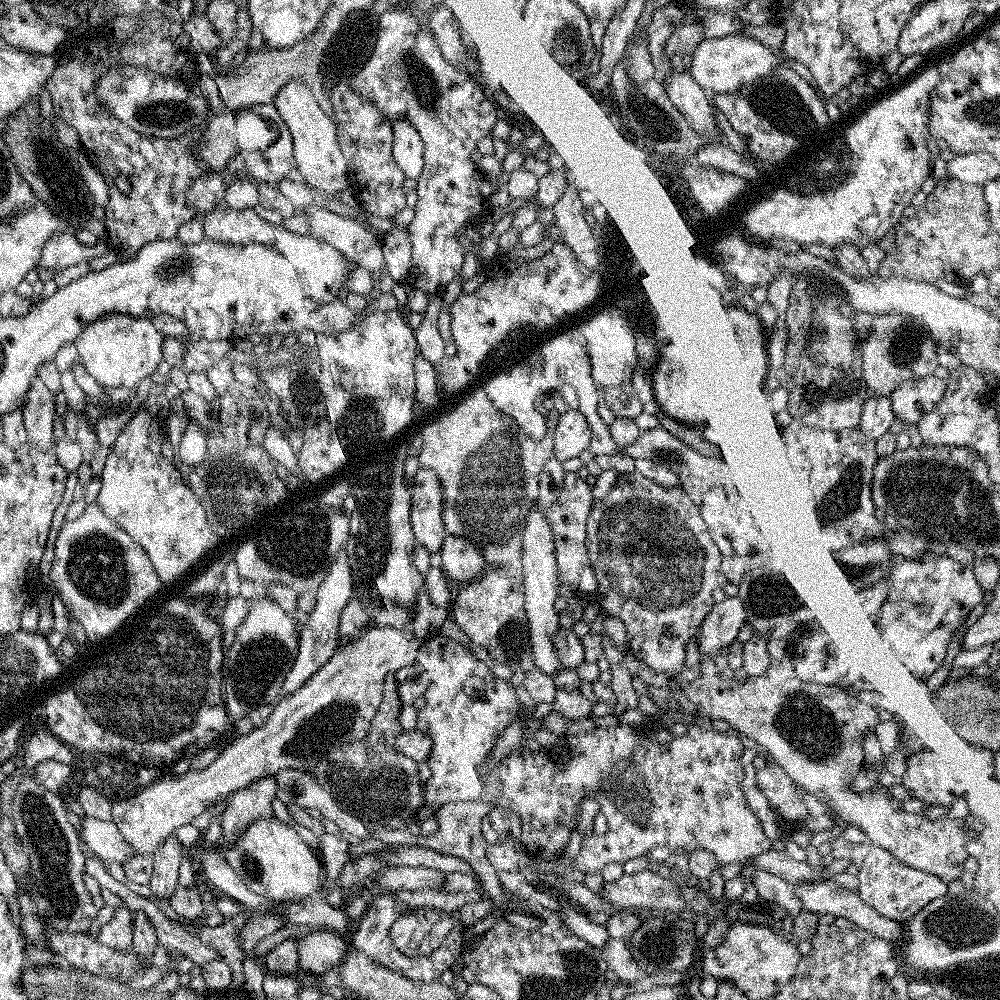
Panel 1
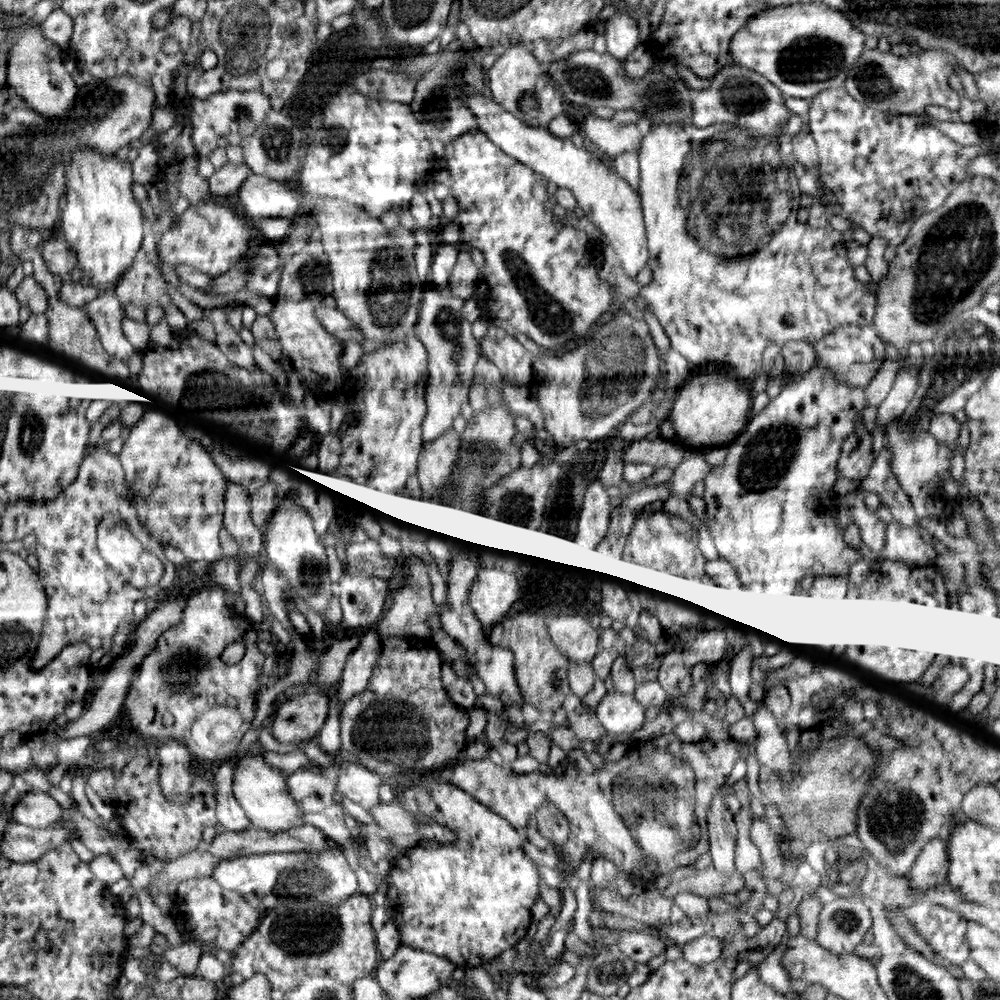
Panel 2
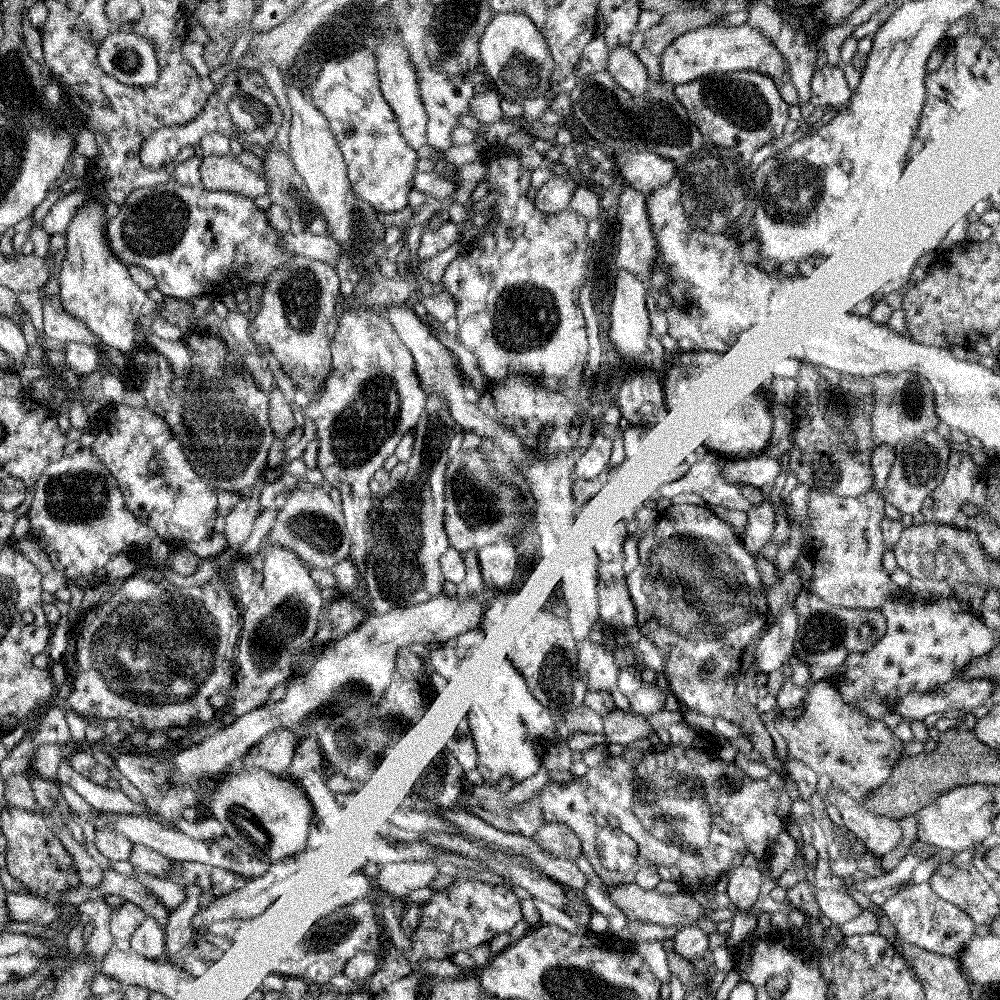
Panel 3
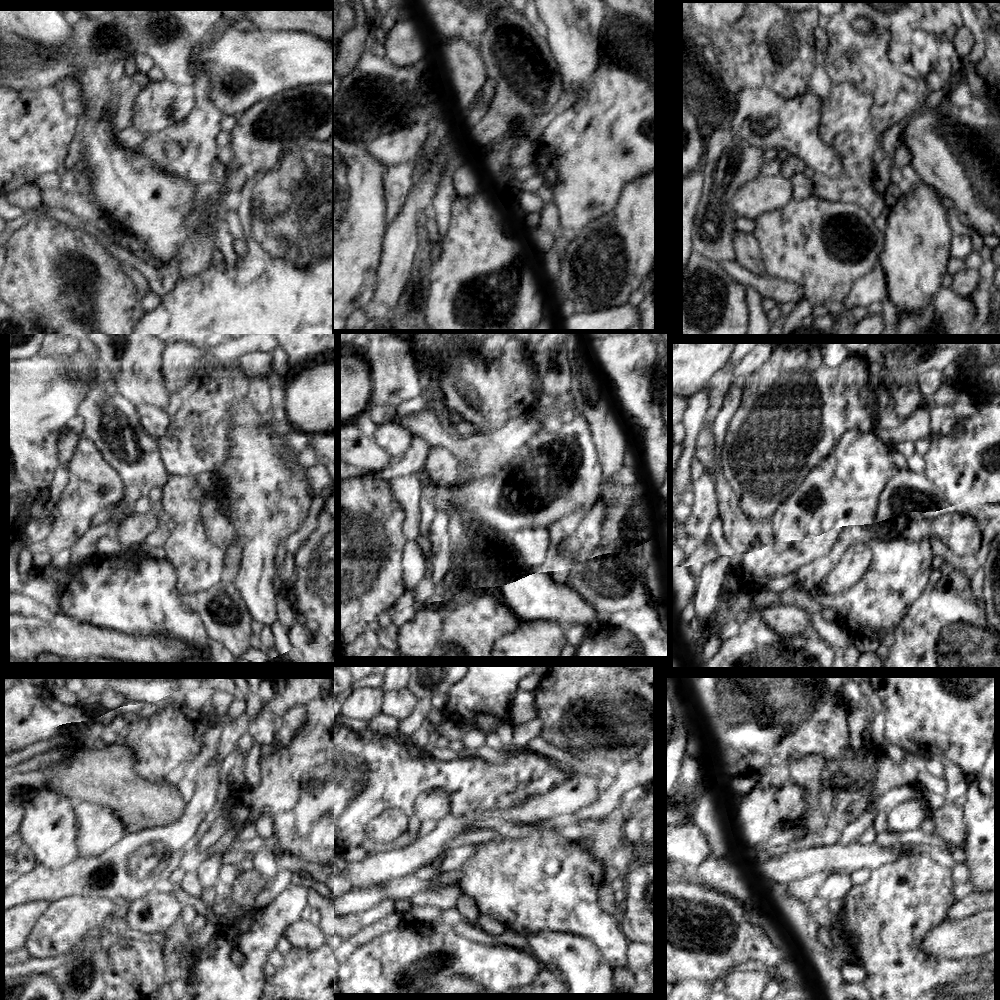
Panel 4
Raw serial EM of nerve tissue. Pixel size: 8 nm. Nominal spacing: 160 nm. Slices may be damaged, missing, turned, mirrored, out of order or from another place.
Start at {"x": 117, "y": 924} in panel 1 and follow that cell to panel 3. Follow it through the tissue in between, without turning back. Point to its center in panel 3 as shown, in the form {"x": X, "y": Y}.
{"x": 125, "y": 919}

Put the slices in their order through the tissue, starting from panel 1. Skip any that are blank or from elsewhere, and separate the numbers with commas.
1, 3, 4, 2

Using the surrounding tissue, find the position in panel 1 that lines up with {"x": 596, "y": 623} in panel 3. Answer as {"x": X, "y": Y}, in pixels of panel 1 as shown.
{"x": 553, "y": 591}

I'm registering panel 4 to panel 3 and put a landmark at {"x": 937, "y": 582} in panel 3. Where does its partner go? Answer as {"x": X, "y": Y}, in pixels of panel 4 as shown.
{"x": 113, "y": 552}

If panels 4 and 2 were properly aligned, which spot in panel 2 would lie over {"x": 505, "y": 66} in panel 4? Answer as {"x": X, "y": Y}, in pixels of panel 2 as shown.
{"x": 471, "y": 61}

